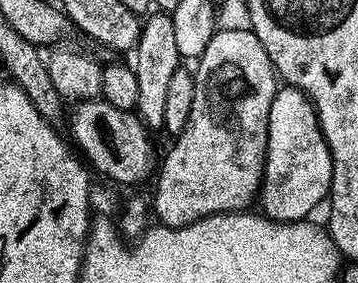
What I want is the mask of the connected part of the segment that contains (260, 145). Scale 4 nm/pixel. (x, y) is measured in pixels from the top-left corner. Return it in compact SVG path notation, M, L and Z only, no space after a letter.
M194 96L194 107L190 109L190 118L186 122L186 126L175 137L176 140L172 144L172 149L168 153L163 153L162 163L158 168L158 175L156 180L156 216L161 225L166 228L181 228L187 224L192 224L195 220L201 220L207 216L218 216L222 212L243 212L253 207L254 201L257 199L258 193L261 189L261 184L264 180L264 164L267 158L267 146L268 146L268 119L270 118L270 102L272 98L252 98L252 100L240 100L240 110L238 110L238 122L242 122L242 130L240 134L234 134L234 136L224 136L224 130L220 128L220 134L212 134L212 126L210 126L210 120L208 120L208 112L206 112L206 106L200 106L200 96Z

